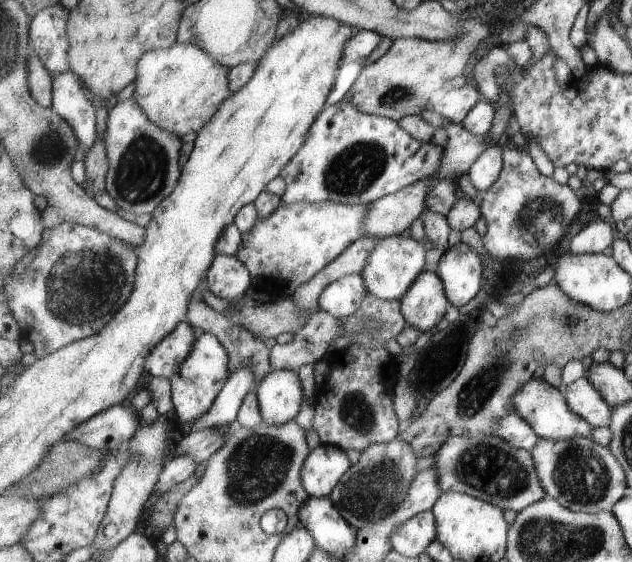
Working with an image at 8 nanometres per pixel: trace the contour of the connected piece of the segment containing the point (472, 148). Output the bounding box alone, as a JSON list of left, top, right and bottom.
[438,123,494,182]

